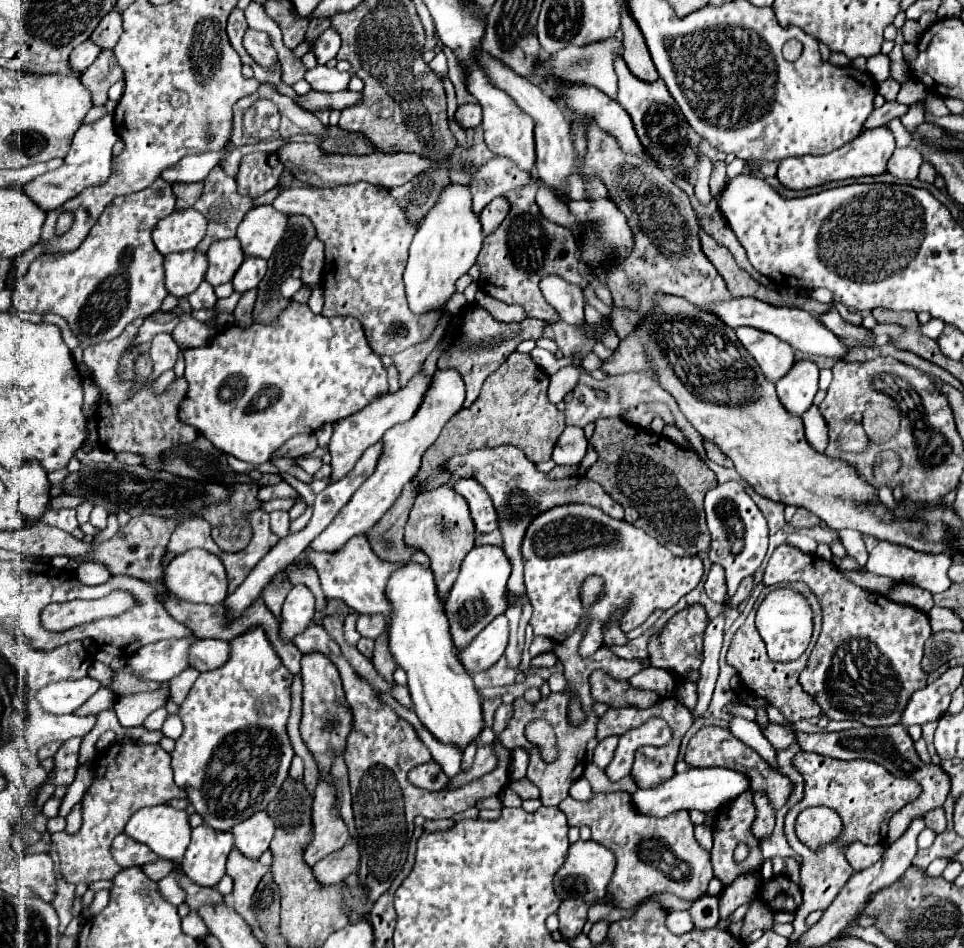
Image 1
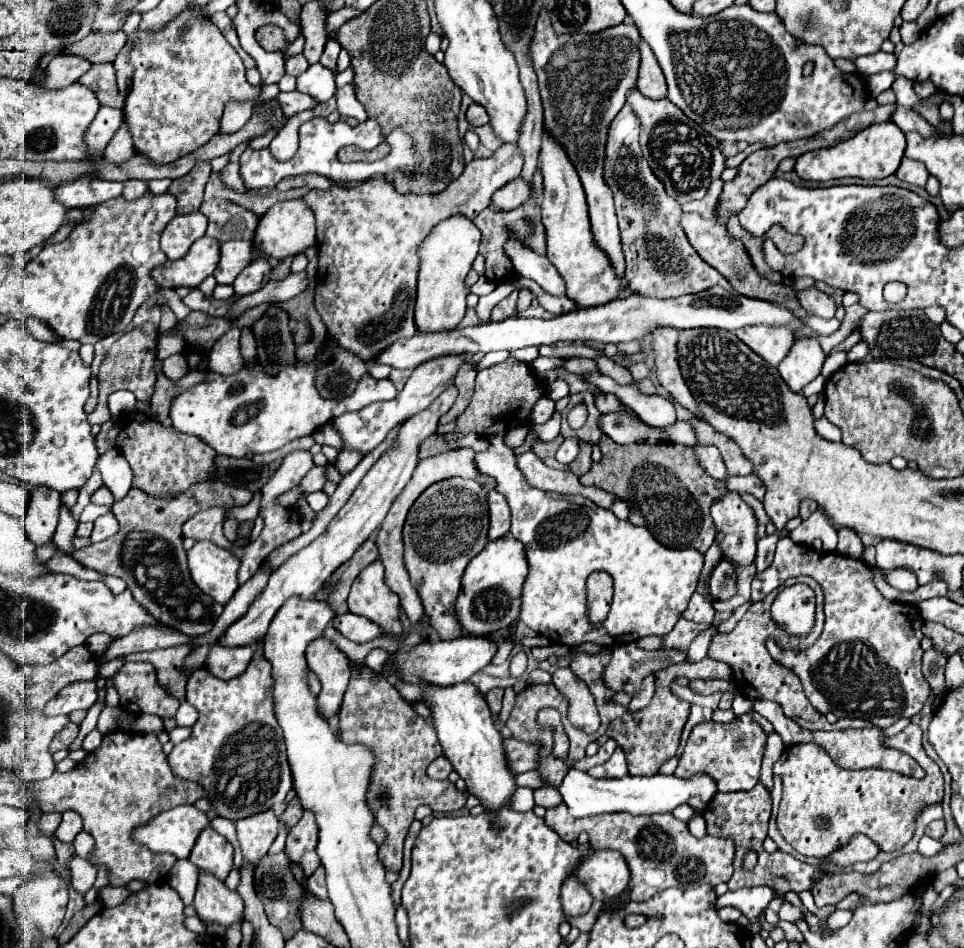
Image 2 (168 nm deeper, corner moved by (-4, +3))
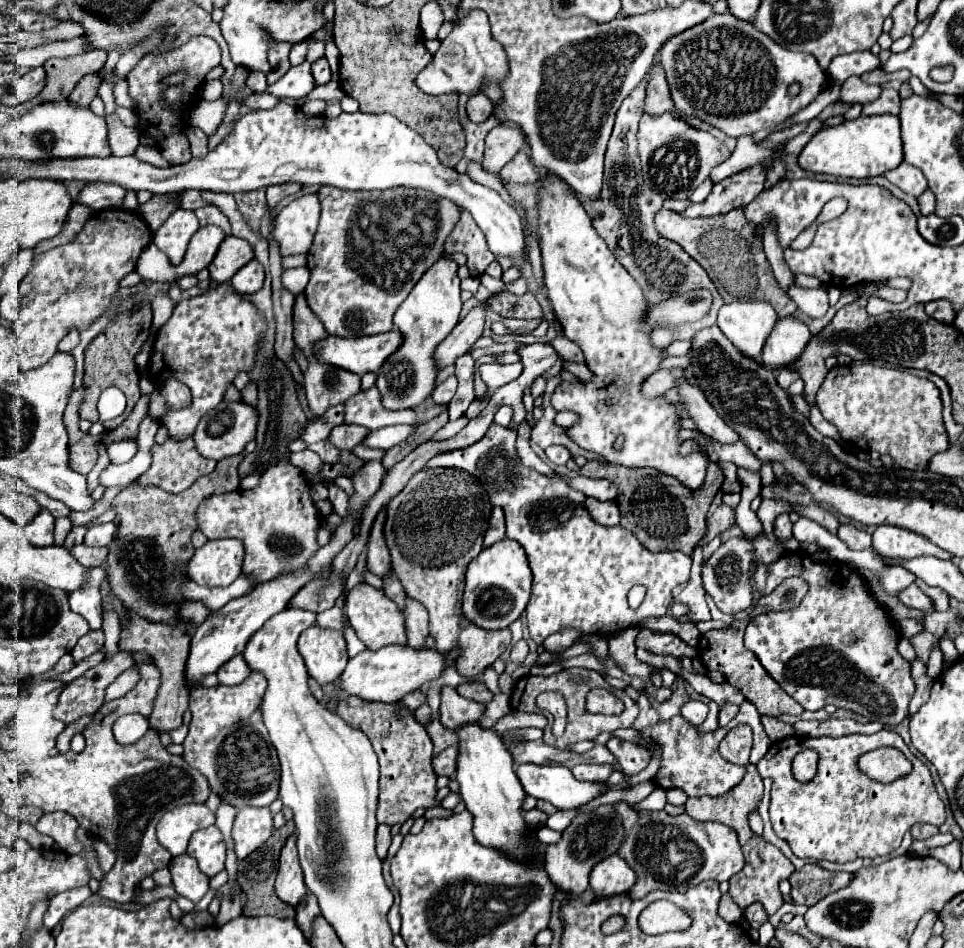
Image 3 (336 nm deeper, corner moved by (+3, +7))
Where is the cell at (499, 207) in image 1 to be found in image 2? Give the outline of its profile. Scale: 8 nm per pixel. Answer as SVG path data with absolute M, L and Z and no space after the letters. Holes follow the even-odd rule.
M516 177L514 181L510 181L508 185L500 187L494 193L492 203L500 211L510 211L514 207L520 207L524 201L528 201L530 193L532 193L532 183L524 181L522 177Z

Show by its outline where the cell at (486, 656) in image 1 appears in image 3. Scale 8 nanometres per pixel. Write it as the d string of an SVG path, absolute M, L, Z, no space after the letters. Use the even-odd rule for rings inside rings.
M387 645L377 651L363 651L357 657L349 659L343 675L341 675L341 689L347 695L357 695L365 701L383 701L393 703L403 699L407 693L421 689L423 683L439 679L445 669L453 667L459 657L459 649L451 653L439 653L437 649L413 649L409 645Z

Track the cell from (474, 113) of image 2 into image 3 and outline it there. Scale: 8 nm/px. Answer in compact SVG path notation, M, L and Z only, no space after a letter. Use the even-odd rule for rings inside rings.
M473 95L469 101L467 101L467 117L475 123L481 123L485 121L491 113L493 113L493 105L489 101L487 95Z

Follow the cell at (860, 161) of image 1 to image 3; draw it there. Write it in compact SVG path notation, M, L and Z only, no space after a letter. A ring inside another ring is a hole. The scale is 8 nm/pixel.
M875 115L875 117L857 117L845 121L837 127L823 129L813 135L799 155L801 169L809 173L829 173L835 177L853 177L865 179L883 175L889 169L895 169L903 161L903 147L899 135L899 117L895 115Z

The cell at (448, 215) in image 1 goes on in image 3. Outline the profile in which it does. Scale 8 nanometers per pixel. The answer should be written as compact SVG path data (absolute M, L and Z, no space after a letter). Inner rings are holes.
M439 257L439 261L435 261L427 273L423 273L409 297L397 309L393 323L405 335L405 345L401 345L399 351L395 351L385 361L375 383L387 409L409 409L423 403L433 393L437 377L437 367L433 365L433 349L453 331L461 313L461 279L457 277L457 269L459 265L453 259Z

